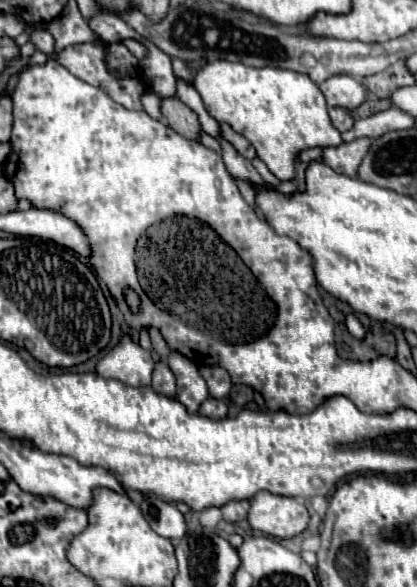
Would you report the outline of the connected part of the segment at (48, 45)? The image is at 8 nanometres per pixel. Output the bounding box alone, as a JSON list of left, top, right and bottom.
[30,28,54,56]

